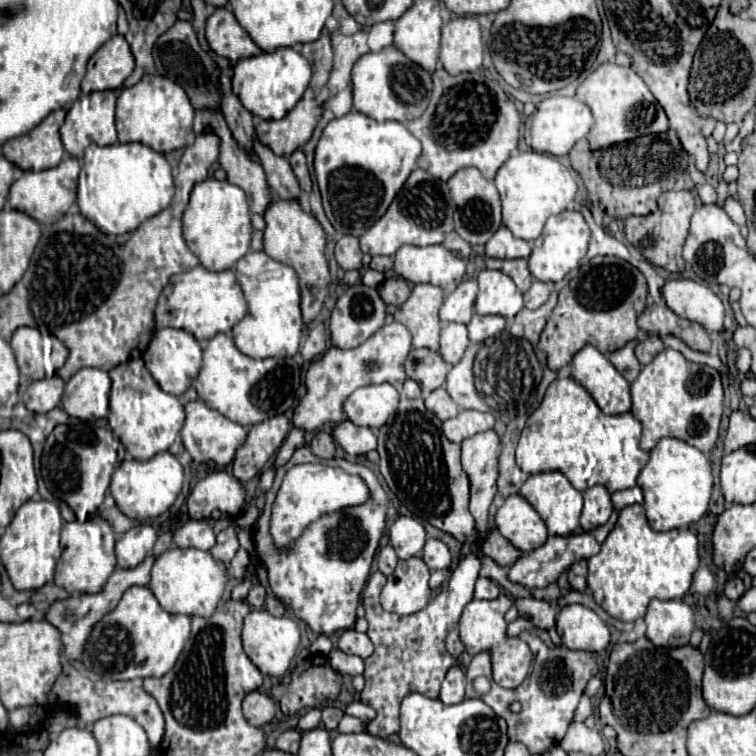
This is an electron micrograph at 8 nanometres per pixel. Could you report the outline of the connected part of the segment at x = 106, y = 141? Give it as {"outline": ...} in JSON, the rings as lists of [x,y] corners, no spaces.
{"outline":[[[103,90],[103,92],[91,92],[89,96],[79,98],[71,110],[67,112],[65,124],[61,126],[59,132],[65,150],[75,156],[83,158],[83,150],[95,142],[99,146],[109,146],[117,142],[117,132],[115,132],[115,92],[113,90]]]}

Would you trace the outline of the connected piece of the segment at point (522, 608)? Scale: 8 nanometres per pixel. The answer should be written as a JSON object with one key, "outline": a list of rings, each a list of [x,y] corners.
{"outline":[[[519,598],[519,600],[515,600],[515,606],[519,610],[519,616],[531,620],[537,628],[551,630],[555,626],[557,612],[553,610],[553,606],[549,602],[535,600],[535,598]]]}

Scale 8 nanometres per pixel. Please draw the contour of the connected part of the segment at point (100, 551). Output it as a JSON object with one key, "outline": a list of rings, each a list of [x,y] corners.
{"outline":[[[93,518],[87,522],[67,522],[61,530],[61,548],[63,554],[55,568],[55,584],[67,592],[99,592],[107,576],[115,568],[115,532],[103,518]]]}

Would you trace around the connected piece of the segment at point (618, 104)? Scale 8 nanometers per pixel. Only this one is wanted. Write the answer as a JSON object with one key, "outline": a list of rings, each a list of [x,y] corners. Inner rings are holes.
{"outline":[[[609,62],[597,66],[577,88],[577,100],[585,102],[595,118],[595,126],[587,136],[591,150],[607,148],[611,144],[619,144],[635,136],[659,134],[669,130],[667,114],[663,112],[663,108],[659,106],[659,102],[643,82],[643,78],[635,74],[631,68],[623,68]],[[655,106],[657,106],[657,116],[655,116]]]}

